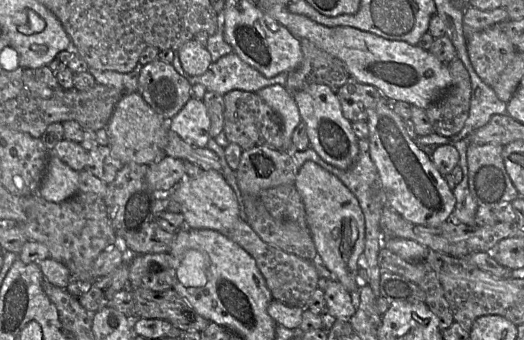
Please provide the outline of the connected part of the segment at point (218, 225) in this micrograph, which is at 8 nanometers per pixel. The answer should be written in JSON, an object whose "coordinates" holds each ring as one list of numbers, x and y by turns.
{"coordinates":[[213,169,202,170,199,175,193,177,186,175,170,191,155,191,152,205,153,218,156,214,167,209,171,199,180,204,187,228,211,229,227,234,240,218,239,205,233,189,223,174]]}

